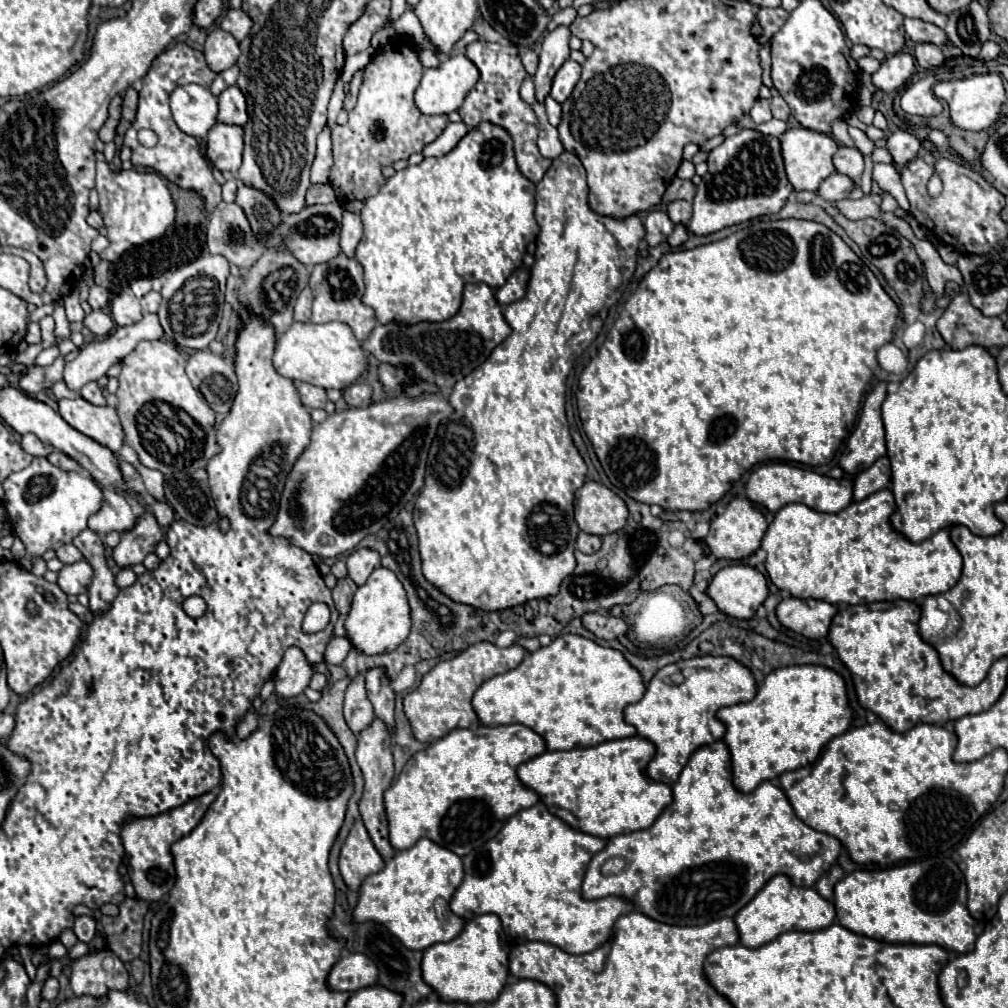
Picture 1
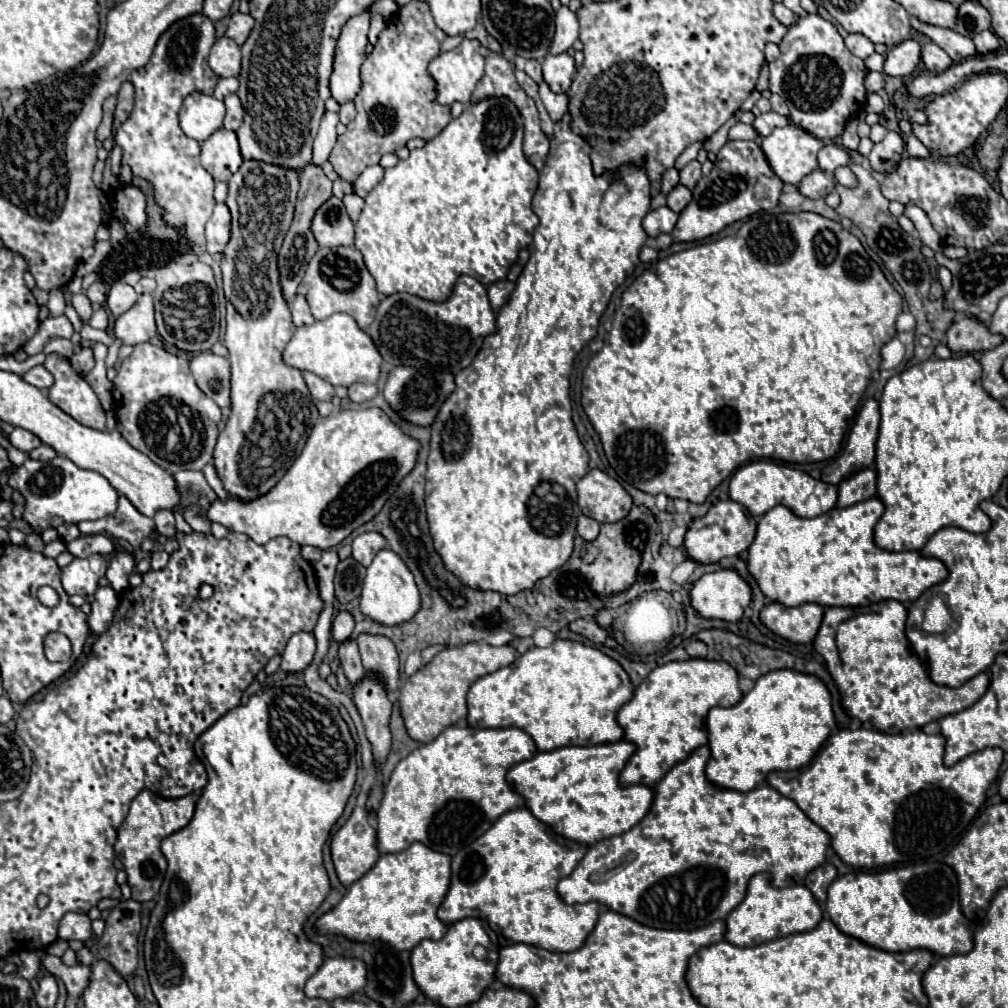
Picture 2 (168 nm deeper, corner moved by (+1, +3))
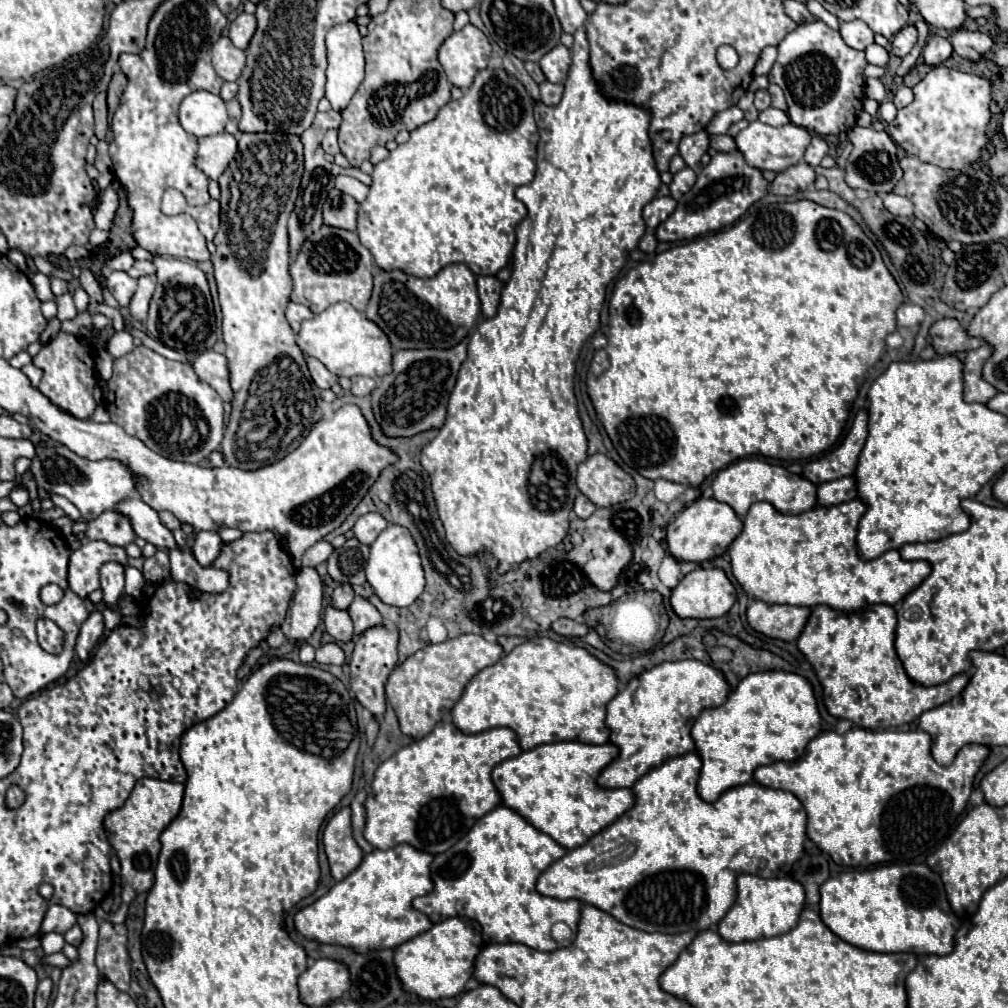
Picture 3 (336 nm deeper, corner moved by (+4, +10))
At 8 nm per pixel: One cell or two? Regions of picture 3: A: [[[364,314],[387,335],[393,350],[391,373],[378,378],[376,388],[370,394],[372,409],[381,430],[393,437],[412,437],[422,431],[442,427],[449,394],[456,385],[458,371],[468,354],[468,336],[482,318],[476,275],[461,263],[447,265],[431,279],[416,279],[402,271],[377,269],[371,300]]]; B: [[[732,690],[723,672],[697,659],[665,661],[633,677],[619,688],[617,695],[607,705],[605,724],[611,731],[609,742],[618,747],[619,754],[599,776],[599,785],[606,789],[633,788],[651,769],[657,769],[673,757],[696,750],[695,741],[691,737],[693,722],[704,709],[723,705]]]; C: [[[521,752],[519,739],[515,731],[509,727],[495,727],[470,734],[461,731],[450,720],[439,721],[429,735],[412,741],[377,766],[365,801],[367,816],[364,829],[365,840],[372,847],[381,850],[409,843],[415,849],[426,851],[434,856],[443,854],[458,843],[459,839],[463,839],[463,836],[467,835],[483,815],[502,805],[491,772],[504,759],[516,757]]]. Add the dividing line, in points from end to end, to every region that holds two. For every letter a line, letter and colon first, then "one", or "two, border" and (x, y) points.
A: two, border (467, 338), (450, 349), (397, 349), (393, 351)
B: one
C: one

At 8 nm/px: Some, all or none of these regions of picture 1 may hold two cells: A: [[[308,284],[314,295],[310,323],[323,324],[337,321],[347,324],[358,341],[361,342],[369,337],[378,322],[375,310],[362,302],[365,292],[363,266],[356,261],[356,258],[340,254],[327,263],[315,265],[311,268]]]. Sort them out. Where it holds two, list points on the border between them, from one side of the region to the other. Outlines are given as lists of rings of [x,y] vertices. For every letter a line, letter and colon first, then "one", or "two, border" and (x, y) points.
A: one

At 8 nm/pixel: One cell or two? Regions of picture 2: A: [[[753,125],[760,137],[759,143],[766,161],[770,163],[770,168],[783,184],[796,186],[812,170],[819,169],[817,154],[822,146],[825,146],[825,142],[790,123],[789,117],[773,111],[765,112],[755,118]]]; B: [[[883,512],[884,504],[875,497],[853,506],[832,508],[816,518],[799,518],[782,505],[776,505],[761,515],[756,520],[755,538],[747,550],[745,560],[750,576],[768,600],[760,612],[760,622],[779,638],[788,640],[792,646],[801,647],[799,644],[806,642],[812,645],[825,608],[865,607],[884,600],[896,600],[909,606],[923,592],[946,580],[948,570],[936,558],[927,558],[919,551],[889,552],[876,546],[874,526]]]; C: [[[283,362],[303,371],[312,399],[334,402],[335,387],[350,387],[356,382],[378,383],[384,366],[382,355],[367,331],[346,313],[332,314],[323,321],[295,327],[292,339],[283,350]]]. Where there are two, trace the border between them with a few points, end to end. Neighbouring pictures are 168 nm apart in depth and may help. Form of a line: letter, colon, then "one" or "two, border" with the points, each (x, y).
A: two, border (789, 123), (776, 127), (768, 135), (760, 138)
B: two, border (768, 600), (777, 601), (788, 607), (813, 602), (818, 603), (824, 609)
C: two, border (303, 371), (312, 371), (334, 387)

